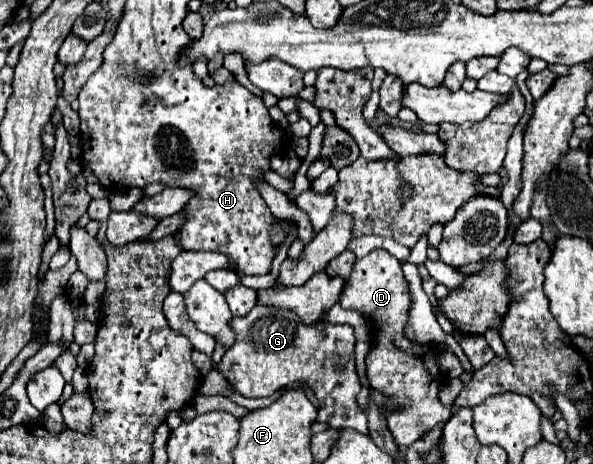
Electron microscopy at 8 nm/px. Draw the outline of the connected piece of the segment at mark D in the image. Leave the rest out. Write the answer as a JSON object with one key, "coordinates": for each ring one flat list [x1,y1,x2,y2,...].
{"coordinates":[[373,250,367,256,357,258,353,272,343,288,341,306,345,310,357,310,363,316,371,318,375,344,365,360,367,378,375,390,385,392,391,400,391,406,387,406,387,426,395,442,401,448,407,448,411,446,411,442,427,434,435,424,447,422,451,410,445,408,437,398,443,384,443,380,439,380,437,348,431,344,415,344,403,334,411,298,399,260,385,250]]}

